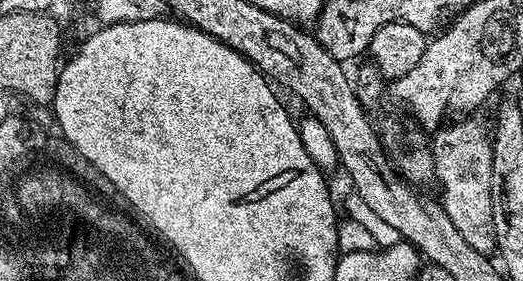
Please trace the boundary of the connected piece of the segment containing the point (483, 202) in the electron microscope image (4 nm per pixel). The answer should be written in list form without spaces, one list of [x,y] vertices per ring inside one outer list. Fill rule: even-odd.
[[[463,116],[460,122],[436,129],[430,143],[431,159],[435,161],[434,177],[439,178],[439,190],[443,211],[453,220],[457,232],[461,232],[469,248],[488,256],[496,253],[493,232],[493,152],[489,130],[471,116]]]

